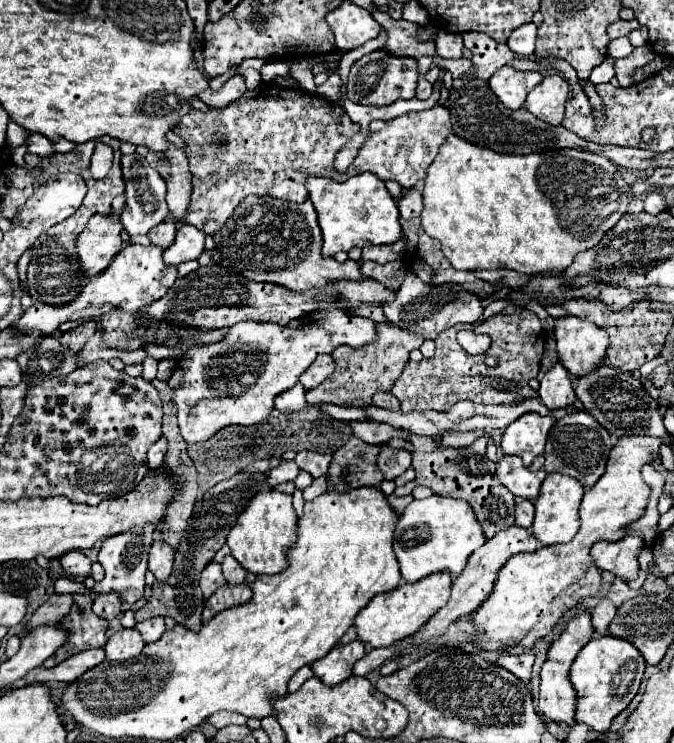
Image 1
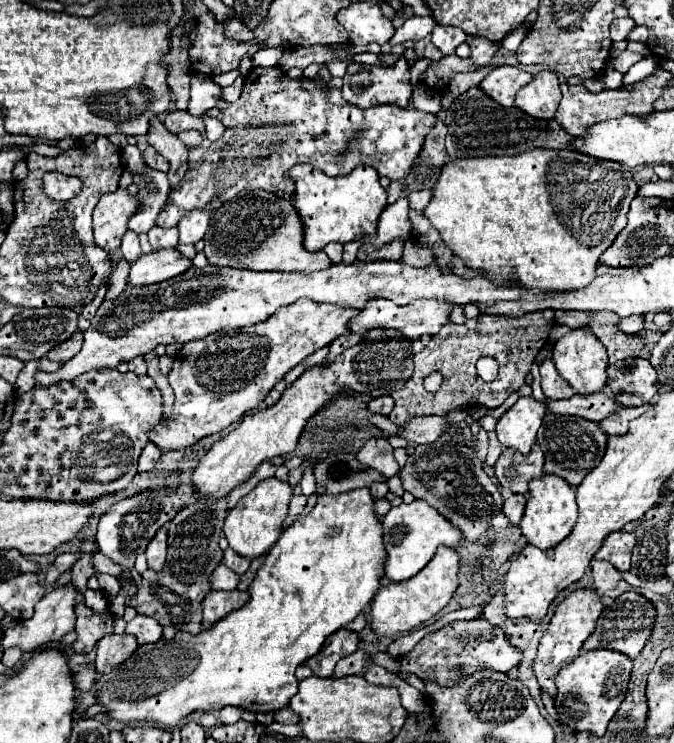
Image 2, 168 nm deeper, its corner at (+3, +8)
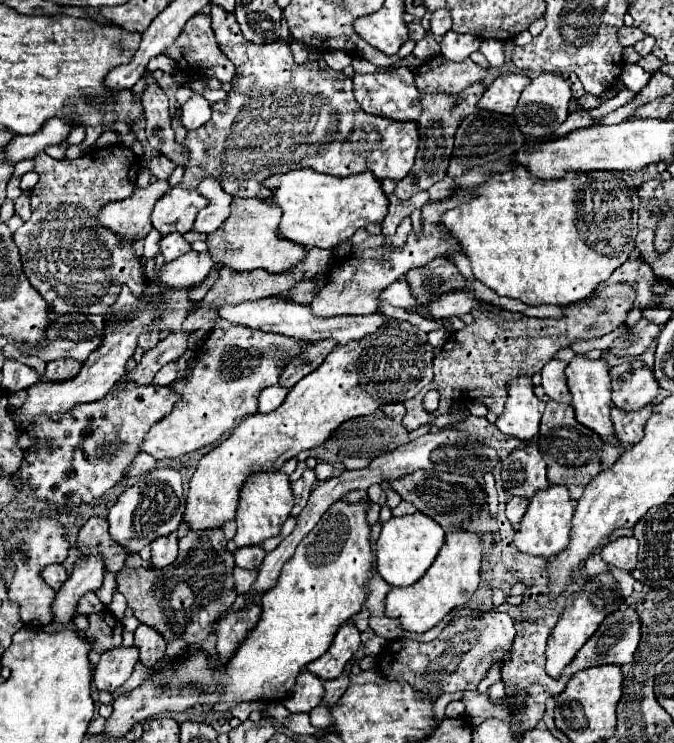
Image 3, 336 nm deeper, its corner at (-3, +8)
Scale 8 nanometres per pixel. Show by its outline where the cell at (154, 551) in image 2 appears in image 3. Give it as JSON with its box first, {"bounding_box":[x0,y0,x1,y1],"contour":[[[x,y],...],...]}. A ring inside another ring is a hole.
{"bounding_box":[151,534,177,568],"contour":[[[177,534],[161,536],[151,544],[151,564],[153,568],[165,568],[177,558]]]}

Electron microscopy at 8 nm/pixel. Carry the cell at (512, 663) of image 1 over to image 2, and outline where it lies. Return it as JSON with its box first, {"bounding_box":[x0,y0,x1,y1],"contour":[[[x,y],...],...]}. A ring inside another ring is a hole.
{"bounding_box":[399,618,523,688],"contour":[[[477,618],[471,622],[453,622],[437,632],[427,634],[411,652],[399,656],[399,678],[407,680],[407,676],[415,674],[421,680],[433,680],[439,686],[449,688],[459,684],[461,678],[475,674],[479,668],[509,672],[521,664],[521,658],[523,654],[509,644],[499,626],[489,624],[485,618]],[[457,668],[461,668],[461,672],[457,672]]]}

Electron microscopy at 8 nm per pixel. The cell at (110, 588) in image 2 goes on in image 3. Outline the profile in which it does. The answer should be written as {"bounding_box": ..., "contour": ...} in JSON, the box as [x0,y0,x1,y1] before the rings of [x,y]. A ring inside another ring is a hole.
{"bounding_box":[107,590,127,618],"contour":[[[115,590],[115,594],[113,594],[113,600],[111,600],[111,604],[107,606],[109,608],[109,612],[115,616],[115,618],[123,618],[123,612],[125,612],[125,608],[127,608],[127,602],[125,602],[125,596],[119,592],[119,590]]]}

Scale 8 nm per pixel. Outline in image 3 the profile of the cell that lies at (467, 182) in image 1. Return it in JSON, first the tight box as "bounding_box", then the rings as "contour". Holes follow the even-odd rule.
{"bounding_box":[441,166,641,306],"contour":[[[525,166],[503,174],[489,172],[483,184],[465,188],[465,196],[469,198],[443,212],[441,222],[459,240],[471,260],[475,278],[499,296],[517,298],[533,306],[563,306],[583,300],[635,250],[637,210],[641,204],[635,180],[627,172],[577,172],[577,176],[565,172],[565,176],[557,180],[541,180],[529,174]]]}

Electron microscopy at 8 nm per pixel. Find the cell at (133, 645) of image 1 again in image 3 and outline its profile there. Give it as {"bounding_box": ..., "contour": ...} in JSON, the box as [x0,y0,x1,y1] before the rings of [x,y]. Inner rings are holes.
{"bounding_box":[93,644,139,692],"contour":[[[121,644],[117,648],[111,648],[109,652],[103,652],[93,672],[95,686],[99,690],[113,692],[117,686],[121,686],[131,676],[137,660],[139,660],[139,652],[135,646]]]}

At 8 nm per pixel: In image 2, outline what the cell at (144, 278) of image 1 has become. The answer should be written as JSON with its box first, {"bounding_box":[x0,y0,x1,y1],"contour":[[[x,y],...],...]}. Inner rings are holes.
{"bounding_box":[127,250,191,286],"contour":[[[159,250],[145,254],[133,262],[127,282],[129,286],[149,286],[179,276],[189,268],[191,260],[185,258],[179,250]]]}

